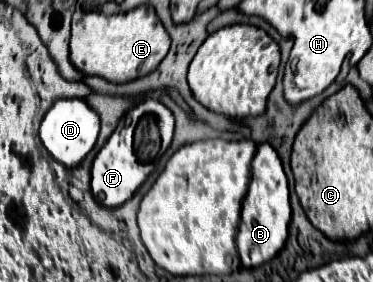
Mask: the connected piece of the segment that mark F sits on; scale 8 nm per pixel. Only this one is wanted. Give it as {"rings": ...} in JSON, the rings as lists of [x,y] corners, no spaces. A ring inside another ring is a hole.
{"rings":[[[121,124],[117,128],[117,134],[115,132],[111,134],[111,138],[103,144],[103,148],[97,152],[97,156],[93,160],[93,166],[91,166],[91,192],[93,192],[93,198],[101,206],[117,208],[133,196],[133,192],[145,182],[145,178],[151,174],[151,170],[153,170],[151,162],[141,162],[135,156],[133,130],[129,130],[129,126],[125,126],[125,124]]]}

